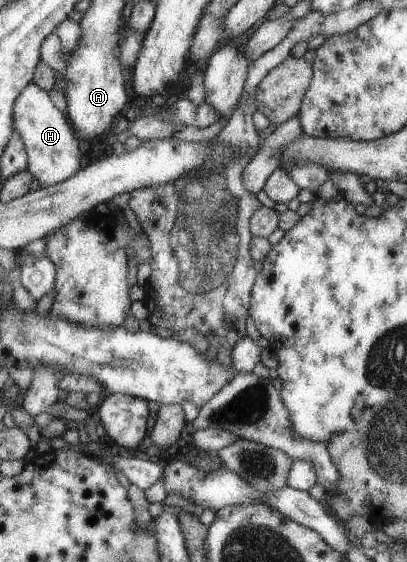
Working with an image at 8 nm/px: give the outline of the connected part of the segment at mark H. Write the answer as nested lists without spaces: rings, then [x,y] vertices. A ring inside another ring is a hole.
[[[35,82],[27,88],[16,104],[16,128],[23,134],[30,155],[30,171],[45,187],[67,182],[77,174],[81,150],[73,134],[67,113],[57,108],[53,96]]]

